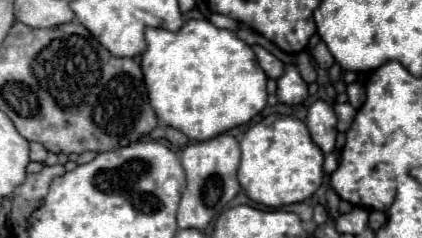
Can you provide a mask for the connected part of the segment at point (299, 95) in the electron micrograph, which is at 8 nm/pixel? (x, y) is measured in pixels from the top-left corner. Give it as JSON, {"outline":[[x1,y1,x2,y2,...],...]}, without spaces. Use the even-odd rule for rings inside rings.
{"outline":[[286,65,284,75,278,79,278,99,286,105,300,105,308,97,308,87,294,65]]}

